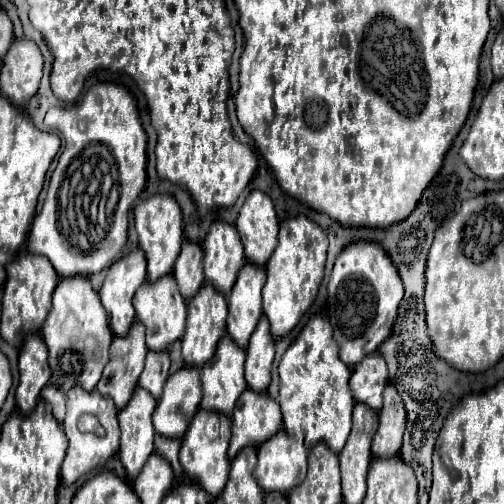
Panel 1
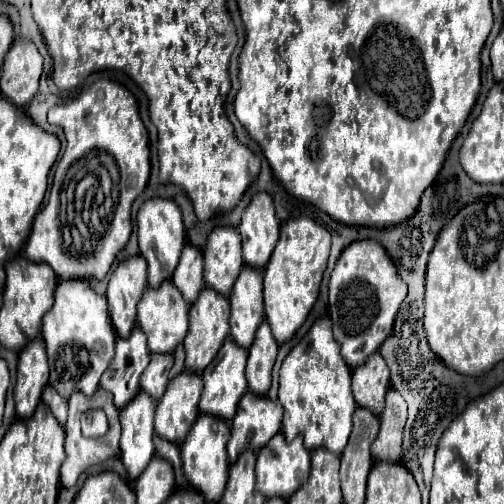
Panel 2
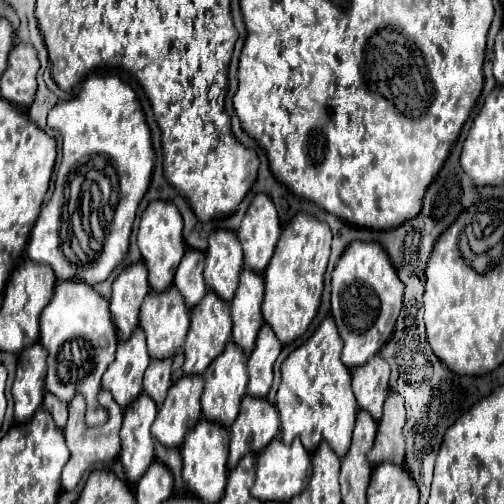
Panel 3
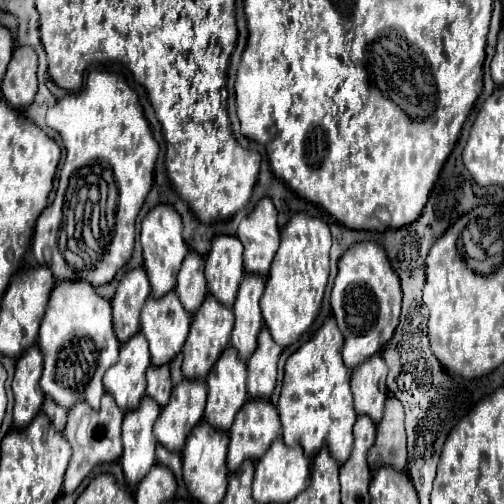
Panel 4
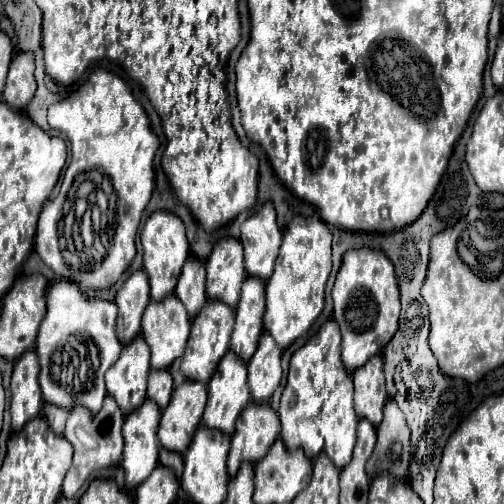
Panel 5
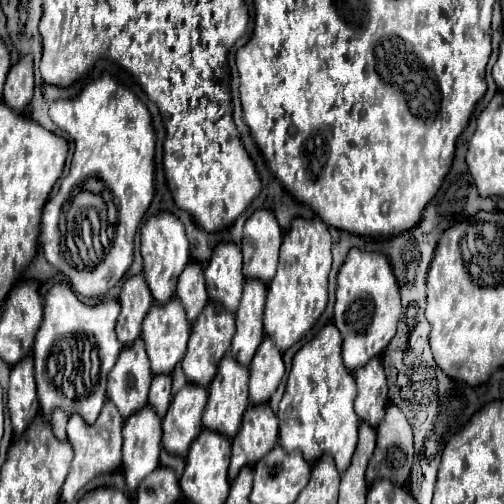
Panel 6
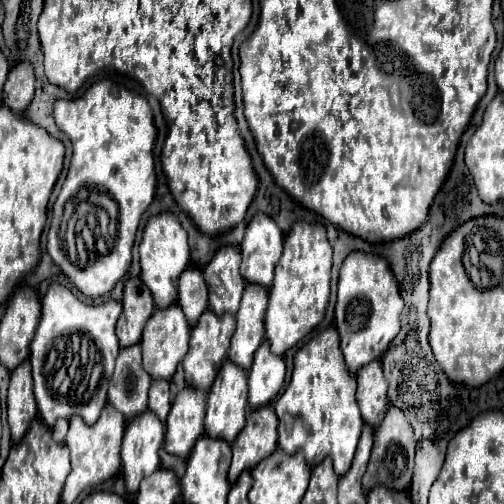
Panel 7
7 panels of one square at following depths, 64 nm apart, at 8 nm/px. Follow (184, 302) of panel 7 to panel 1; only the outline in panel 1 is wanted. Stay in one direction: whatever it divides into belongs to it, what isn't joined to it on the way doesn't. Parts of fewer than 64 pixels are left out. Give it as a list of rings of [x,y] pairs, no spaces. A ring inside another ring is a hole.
[[[184,240],[172,276],[176,278],[180,294],[186,300],[190,300],[200,290],[200,284],[204,284],[202,248],[200,248],[200,244],[196,244],[192,240]]]

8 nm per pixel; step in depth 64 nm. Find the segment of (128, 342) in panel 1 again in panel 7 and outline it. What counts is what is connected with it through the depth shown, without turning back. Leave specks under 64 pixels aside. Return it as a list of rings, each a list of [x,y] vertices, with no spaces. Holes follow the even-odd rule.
[[[134,344],[132,348],[122,348],[112,374],[112,384],[108,384],[108,402],[126,418],[142,414],[148,408],[148,388],[152,378],[142,366],[142,348]]]

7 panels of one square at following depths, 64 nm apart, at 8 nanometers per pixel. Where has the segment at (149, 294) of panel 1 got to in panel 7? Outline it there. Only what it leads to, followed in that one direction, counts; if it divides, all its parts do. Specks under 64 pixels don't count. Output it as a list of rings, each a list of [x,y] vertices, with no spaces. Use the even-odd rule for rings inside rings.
[[[174,302],[168,308],[156,308],[152,316],[148,318],[148,324],[142,332],[142,360],[144,368],[152,378],[166,378],[170,380],[176,372],[176,366],[182,362],[182,358],[188,352],[188,338],[190,338],[190,324],[184,320],[184,312],[180,312],[180,306]]]

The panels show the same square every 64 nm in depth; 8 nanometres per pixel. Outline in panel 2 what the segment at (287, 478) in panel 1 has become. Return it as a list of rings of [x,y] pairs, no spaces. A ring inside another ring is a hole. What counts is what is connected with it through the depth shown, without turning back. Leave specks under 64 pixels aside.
[[[276,434],[260,452],[256,462],[256,490],[266,498],[290,498],[302,486],[302,474],[310,472],[310,452],[300,440],[292,444]]]

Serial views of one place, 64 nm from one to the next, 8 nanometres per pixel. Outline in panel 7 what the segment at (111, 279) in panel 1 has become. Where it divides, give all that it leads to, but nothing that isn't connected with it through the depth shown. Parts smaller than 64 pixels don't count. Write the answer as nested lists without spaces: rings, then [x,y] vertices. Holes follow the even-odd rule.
[[[130,278],[124,284],[122,314],[116,324],[116,336],[122,348],[140,342],[142,328],[152,312],[154,312],[154,300],[146,284],[140,278]]]

